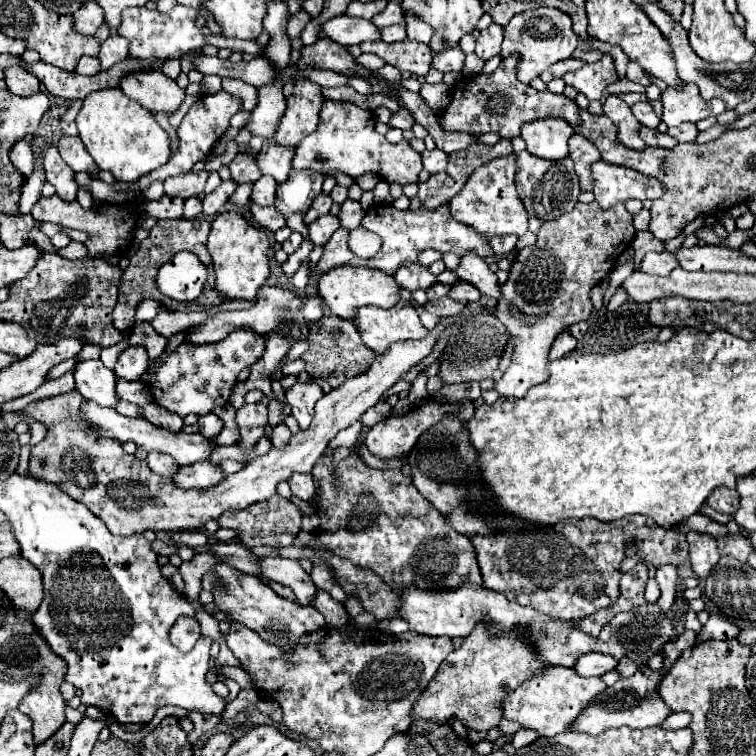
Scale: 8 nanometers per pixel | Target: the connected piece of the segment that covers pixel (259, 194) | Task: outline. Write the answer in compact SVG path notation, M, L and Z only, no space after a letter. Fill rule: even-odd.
M262 176L260 180L254 182L252 202L260 206L272 206L274 198L276 198L276 180L272 180L272 176Z

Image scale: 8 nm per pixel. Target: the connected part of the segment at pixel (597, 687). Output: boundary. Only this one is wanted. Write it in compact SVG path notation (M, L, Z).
M552 666L548 672L526 680L516 692L504 700L504 718L518 720L524 728L538 730L540 736L556 736L560 732L568 732L580 712L596 700L598 694L606 690L606 684L600 676L584 678L574 668Z

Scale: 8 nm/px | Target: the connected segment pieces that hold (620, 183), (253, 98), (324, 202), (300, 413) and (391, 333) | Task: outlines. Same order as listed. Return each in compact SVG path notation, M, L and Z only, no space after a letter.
M598 160L592 164L594 176L594 196L600 208L612 208L618 202L630 198L636 200L656 200L664 194L664 184L656 178L644 176L630 168L620 168Z
M224 78L222 80L222 88L242 102L242 110L254 110L256 108L258 90L252 88L250 84L246 84L242 80L234 80L234 78Z
M322 192L320 196L316 196L316 200L312 202L312 206L304 214L304 224L310 224L312 220L316 220L322 214L328 214L330 212L330 206L332 206L332 198L328 194Z
M296 382L292 388L284 390L284 404L290 406L290 416L296 418L302 430L306 430L312 424L312 412L316 402L324 396L324 390L316 384L300 384Z
M398 302L392 308L360 306L356 308L354 324L362 342L376 354L384 352L388 344L398 340L418 340L428 334L420 324L418 312L408 302Z

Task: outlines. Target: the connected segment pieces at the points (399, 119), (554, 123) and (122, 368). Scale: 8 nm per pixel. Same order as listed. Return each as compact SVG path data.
M402 108L400 112L396 112L396 114L392 114L392 118L390 118L390 122L388 122L392 128L400 128L400 130L410 130L412 128L412 124L414 124L414 120L412 120L412 114L406 110L406 108Z
M542 118L542 120L522 124L520 136L526 142L526 150L530 154L540 156L540 158L548 158L548 160L560 160L568 154L568 138L572 136L572 132L574 132L574 128L562 118Z
M128 346L120 352L120 358L116 362L116 376L124 380L138 380L148 368L148 354L144 346Z

